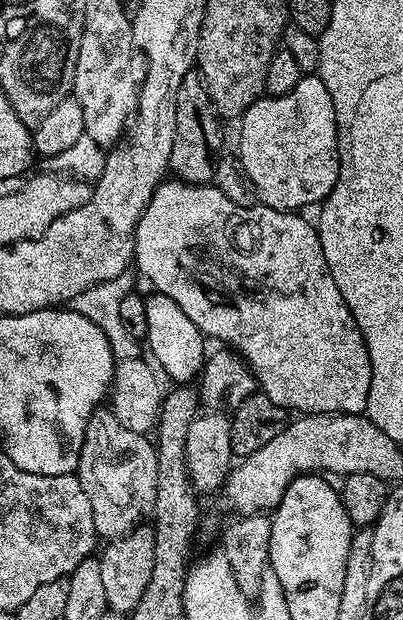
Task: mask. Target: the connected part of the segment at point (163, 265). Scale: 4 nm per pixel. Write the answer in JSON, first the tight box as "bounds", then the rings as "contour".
{"bounds":[134,181,372,415],"contour":[[[165,181],[156,188],[151,205],[144,210],[144,215],[136,226],[134,267],[156,286],[153,288],[159,294],[170,297],[170,301],[178,301],[178,309],[182,309],[182,313],[186,313],[186,317],[190,317],[190,321],[198,325],[198,329],[205,337],[212,338],[213,335],[214,338],[220,339],[216,341],[223,346],[235,349],[241,359],[248,364],[249,369],[255,373],[259,390],[266,397],[270,397],[270,401],[274,401],[289,412],[305,415],[362,415],[368,410],[368,394],[372,380],[368,350],[342,293],[338,293],[338,285],[334,285],[334,277],[322,253],[320,232],[313,224],[311,227],[303,219],[304,217],[303,214],[295,211],[279,211],[263,205],[255,207],[234,205],[234,201],[230,201],[230,197],[223,195],[214,185],[200,186],[179,181]]]}

